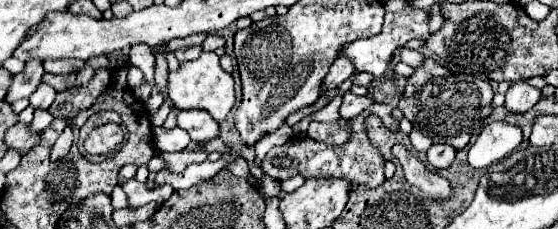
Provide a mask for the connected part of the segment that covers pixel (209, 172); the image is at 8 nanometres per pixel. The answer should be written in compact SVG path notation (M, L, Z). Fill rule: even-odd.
M224 153L220 161L210 162L206 160L200 164L192 164L178 174L162 169L156 173L154 187L150 187L150 189L156 189L156 187L162 187L166 184L171 185L174 190L188 189L201 181L211 179L222 169L222 165L226 165L226 161L232 161L232 159L236 159L236 155Z

